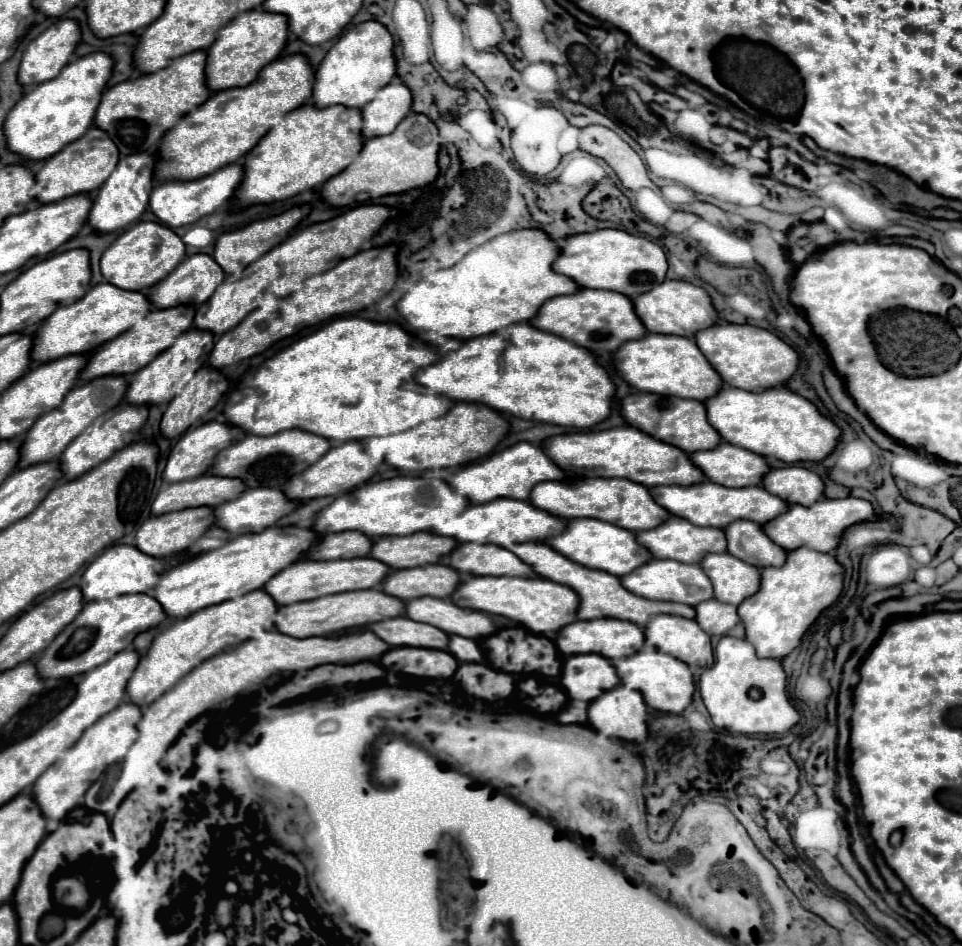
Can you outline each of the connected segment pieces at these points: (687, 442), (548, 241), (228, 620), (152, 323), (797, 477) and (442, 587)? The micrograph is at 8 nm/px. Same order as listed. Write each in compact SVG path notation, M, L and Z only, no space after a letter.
M633 393L623 399L621 413L629 425L633 425L669 445L675 445L675 447L683 449L685 453L715 449L721 443L721 435L717 435L717 429L707 421L705 405L701 401L663 397L663 395L655 395L655 393Z
M543 229L503 233L473 249L451 269L435 271L409 287L397 309L413 329L433 331L461 341L505 331L505 327L513 323L529 321L529 315L533 315L549 295L579 291L573 279L565 279L565 275L553 271L551 265L553 259L557 259L557 251L561 251L559 245Z
M257 589L237 599L229 599L205 607L201 611L195 611L183 619L175 619L169 627L161 629L155 635L149 651L143 653L133 677L129 679L127 695L131 697L131 703L145 709L205 659L221 653L225 647L233 647L247 639L253 639L259 631L273 629L275 613L277 613L277 603L273 603L273 599L265 595L265 589Z
M177 305L169 309L153 309L141 323L135 323L127 333L103 343L87 361L87 367L81 371L81 379L89 381L105 375L131 375L151 363L161 351L165 351L173 339L193 327L195 307L193 305Z
M797 465L771 469L763 477L763 487L789 505L813 505L823 497L825 491L825 483L817 473Z
M425 565L415 569L391 571L383 581L381 589L403 601L417 597L439 597L445 599L453 595L453 587L461 583L461 575L449 565Z

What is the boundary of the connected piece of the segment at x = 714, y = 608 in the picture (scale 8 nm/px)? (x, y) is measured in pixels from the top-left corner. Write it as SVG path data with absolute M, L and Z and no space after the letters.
M709 599L703 601L695 607L697 617L695 621L699 623L699 627L709 633L709 635L719 635L723 637L729 629L733 629L739 623L739 615L737 615L737 607L735 605L727 605L721 603L717 599Z

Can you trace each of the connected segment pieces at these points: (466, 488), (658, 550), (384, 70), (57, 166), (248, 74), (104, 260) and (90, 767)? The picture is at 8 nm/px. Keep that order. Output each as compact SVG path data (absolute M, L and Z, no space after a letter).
M517 443L515 447L495 453L481 463L463 467L449 479L451 489L457 495L467 497L471 503L489 503L489 499L511 497L511 499L527 499L529 491L533 491L533 483L541 483L541 479L565 479L565 471L553 467L553 461L541 451L541 447L533 443Z
M669 517L663 525L649 529L649 531L639 531L637 541L645 545L653 557L657 559L677 559L681 563L699 563L705 555L709 553L725 553L727 551L727 537L723 529L715 527L697 527L689 523L687 519L681 517Z
M365 21L353 25L349 31L343 33L343 37L337 39L337 43L329 49L323 63L319 65L313 85L313 103L317 107L345 105L361 109L365 103L369 103L369 99L373 99L373 95L381 87L389 85L395 77L397 63L393 47L395 43L391 33L379 21Z
M91 127L81 139L69 143L65 149L45 161L43 169L35 175L37 199L41 203L51 203L77 193L95 193L97 187L101 187L101 183L105 183L105 179L115 171L117 163L117 145L109 139L109 135L105 135L105 131L101 131L99 127Z
M253 9L231 19L217 33L217 41L207 49L207 67L205 77L211 91L231 89L231 87L247 87L257 73L277 59L287 43L289 19L281 13L271 13L265 9Z
M139 221L131 225L101 257L101 273L103 277L129 291L147 291L165 275L169 275L185 257L185 243L181 243L181 237L171 231L167 225L155 223L155 221Z
M123 701L117 709L103 715L93 727L89 727L83 733L83 737L75 743L75 747L65 755L65 759L59 757L35 781L33 795L43 815L47 815L49 819L63 819L71 809L79 807L83 803L83 795L93 785L93 779L99 779L111 763L121 761L127 749L137 741L139 719L141 719L141 711L137 711L137 707L129 707L129 701Z

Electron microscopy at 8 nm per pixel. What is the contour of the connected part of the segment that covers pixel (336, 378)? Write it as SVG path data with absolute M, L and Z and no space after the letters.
M339 317L309 337L267 359L257 371L241 381L241 389L231 395L225 405L225 415L231 425L245 429L251 435L275 435L285 429L303 429L333 441L367 439L365 449L371 451L369 441L375 437L389 437L421 425L421 421L445 415L453 401L447 395L437 395L429 389L409 389L413 375L421 367L435 363L439 353L419 339L411 337L397 323L373 323L361 317Z

